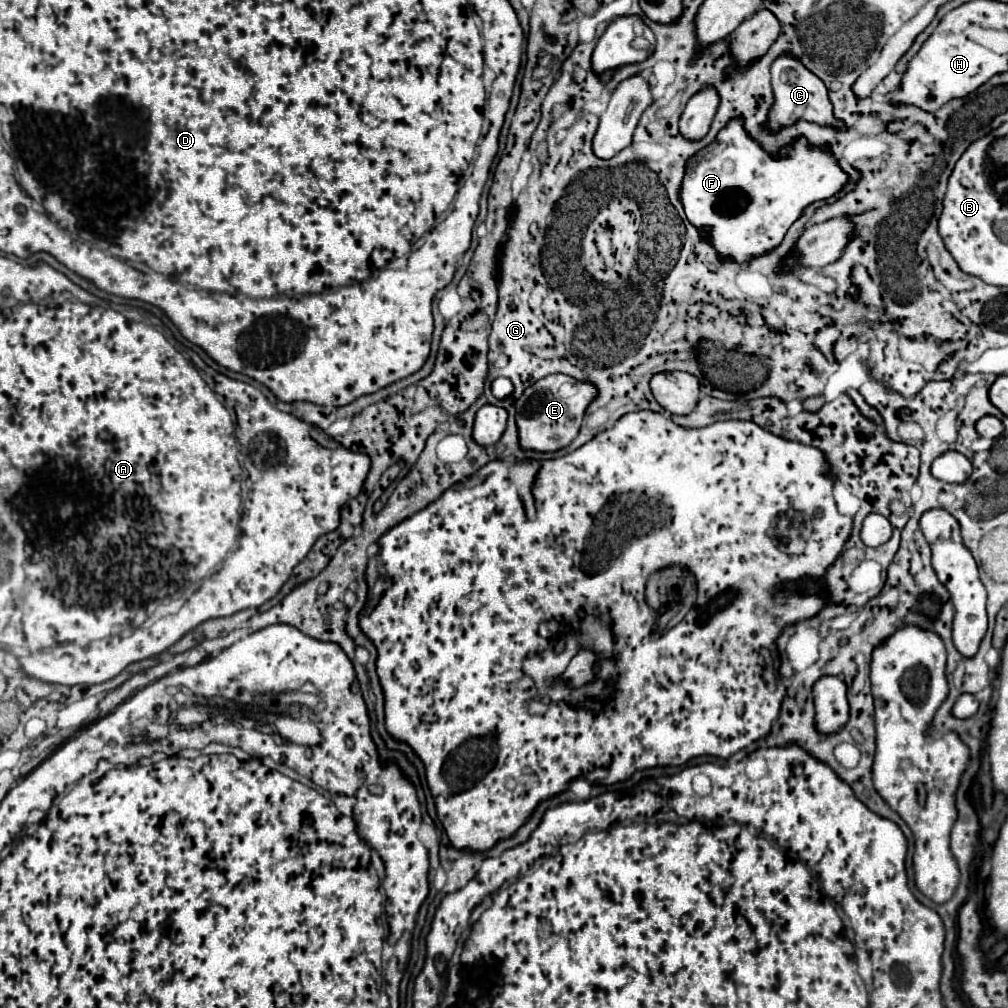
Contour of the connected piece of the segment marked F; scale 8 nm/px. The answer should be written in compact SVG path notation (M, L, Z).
M736 118L728 122L712 146L690 160L680 198L694 226L712 226L708 236L724 260L748 262L750 256L762 256L776 248L808 204L834 196L846 180L848 176L830 152L814 148L804 138L786 146L780 160L770 158L746 134L742 118Z

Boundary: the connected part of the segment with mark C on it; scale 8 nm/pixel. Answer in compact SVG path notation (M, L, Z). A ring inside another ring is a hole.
M780 56L772 64L772 90L774 90L774 104L766 118L766 130L778 132L784 126L792 126L798 120L814 122L820 126L834 126L834 130L846 130L844 122L838 122L832 112L832 104L828 100L828 90L824 82L806 70L796 58Z

